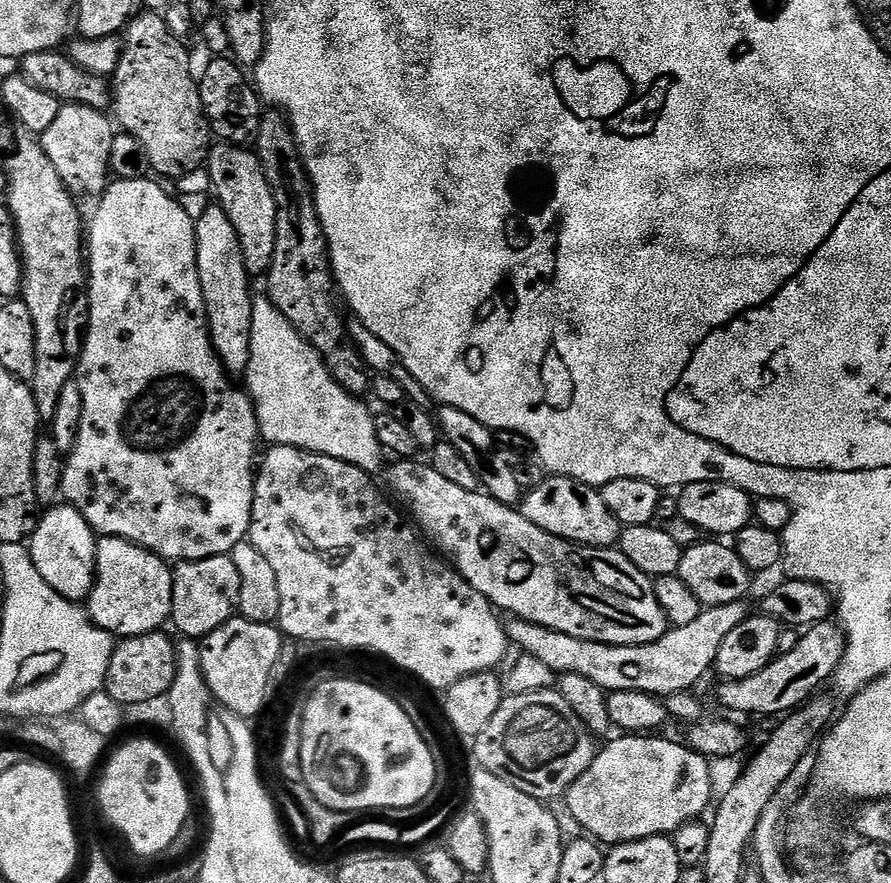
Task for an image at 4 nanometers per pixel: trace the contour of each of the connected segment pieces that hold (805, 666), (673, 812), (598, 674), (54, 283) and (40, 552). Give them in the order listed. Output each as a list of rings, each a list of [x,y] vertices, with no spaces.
[[[839,623],[814,624],[803,633],[804,636],[788,653],[777,655],[758,674],[750,678],[726,680],[719,686],[720,704],[732,712],[753,712],[756,716],[776,716],[787,714],[800,707],[813,695],[819,684],[833,679],[836,668],[844,657],[844,632]]]
[[[620,734],[617,740],[612,740],[608,745],[601,747],[596,753],[596,757],[592,760],[592,765],[585,770],[582,778],[578,778],[578,782],[574,782],[568,787],[566,793],[566,801],[568,800],[568,812],[585,828],[589,837],[595,838],[601,845],[615,846],[625,844],[626,842],[634,842],[642,838],[650,838],[651,836],[672,836],[673,833],[679,831],[684,824],[692,821],[699,821],[704,811],[710,808],[713,803],[714,782],[712,782],[712,772],[708,769],[710,760],[700,752],[689,747],[687,743],[679,744],[676,740],[663,740],[660,734]]]
[[[739,600],[717,608],[705,607],[698,618],[690,622],[690,626],[669,627],[664,636],[653,644],[599,644],[543,628],[529,620],[515,618],[507,621],[506,631],[509,645],[516,647],[517,644],[521,653],[538,658],[555,674],[582,674],[582,678],[590,678],[590,682],[604,689],[605,693],[634,690],[663,698],[675,692],[695,689],[695,684],[707,672],[713,671],[718,649],[722,647],[726,634],[730,634],[734,626],[748,619],[750,609],[746,605],[744,600]]]
[[[18,123],[11,127],[4,132],[12,149],[2,164],[2,171],[8,175],[6,207],[16,223],[16,243],[24,265],[22,298],[34,318],[34,378],[30,387],[41,421],[51,422],[54,410],[58,410],[58,397],[74,380],[74,360],[68,357],[60,333],[60,311],[68,295],[79,284],[81,287],[86,276],[86,232],[82,224],[80,228],[77,201],[62,182],[58,170],[54,170],[54,162],[44,153],[37,133]]]
[[[57,502],[47,509],[45,516],[41,515],[36,521],[28,549],[34,558],[34,566],[38,574],[62,598],[73,602],[87,601],[96,581],[96,541],[97,533],[78,514],[78,510],[67,502]]]

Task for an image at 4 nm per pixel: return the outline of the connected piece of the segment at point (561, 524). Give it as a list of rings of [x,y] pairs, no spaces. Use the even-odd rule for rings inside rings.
[[[552,474],[547,478],[549,480],[540,485],[537,483],[519,505],[518,511],[526,519],[558,538],[583,544],[585,548],[610,548],[619,541],[622,526],[618,518],[606,510],[606,502],[602,502],[597,489],[565,476]]]

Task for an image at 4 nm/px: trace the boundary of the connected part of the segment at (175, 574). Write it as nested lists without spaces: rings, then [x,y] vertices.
[[[231,555],[201,560],[182,560],[172,568],[172,619],[184,638],[209,636],[218,626],[237,615],[240,606],[238,569]]]

